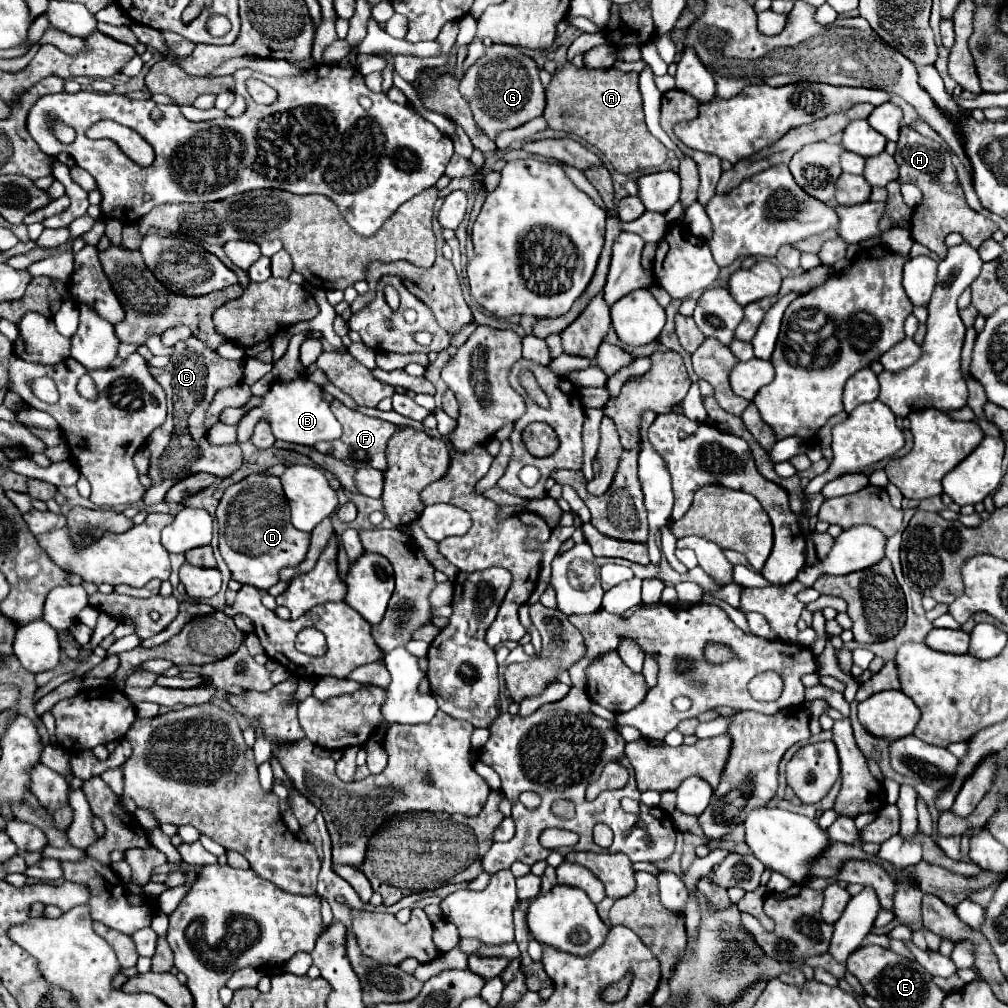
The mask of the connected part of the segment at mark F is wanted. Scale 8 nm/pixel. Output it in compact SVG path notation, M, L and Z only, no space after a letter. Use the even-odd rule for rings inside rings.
M333 400L331 402L331 412L335 414L335 418L341 422L343 426L343 434L339 440L331 440L331 442L317 442L315 450L319 450L321 454L329 454L335 456L337 460L355 466L355 468L375 468L375 470L387 470L387 458L385 458L385 450L387 450L387 442L389 438L397 432L397 426L391 422L383 421L379 418L367 416L361 412L353 412L347 406L343 406L343 402Z

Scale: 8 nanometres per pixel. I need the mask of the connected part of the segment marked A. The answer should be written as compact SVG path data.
M567 62L551 78L543 116L549 128L575 134L597 146L619 174L657 168L667 160L667 148L645 126L637 72L619 72L615 68L575 68Z

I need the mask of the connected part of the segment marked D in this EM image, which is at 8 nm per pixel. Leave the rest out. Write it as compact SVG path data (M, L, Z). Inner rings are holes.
M253 472L241 482L229 486L219 500L217 506L217 520L219 520L219 552L225 560L225 564L231 570L231 578L241 584L253 584L261 590L267 590L269 586L279 582L279 570L285 566L297 566L305 560L305 554L309 550L311 534L297 530L289 520L289 502L283 494L281 480L277 476L271 476L267 472Z

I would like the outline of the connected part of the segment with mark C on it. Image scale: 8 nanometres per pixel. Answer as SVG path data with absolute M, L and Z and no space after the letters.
M189 338L185 342L175 344L175 352L171 362L165 368L149 366L153 378L163 384L167 394L167 420L151 432L147 438L147 448L151 452L147 476L151 486L145 490L143 504L153 506L163 502L167 490L179 480L193 476L197 472L209 472L217 478L227 478L235 470L241 468L243 456L239 444L223 444L215 446L207 438L205 430L205 414L217 390L227 386L237 386L243 380L243 362L241 360L225 360L215 350L209 350L201 340Z

